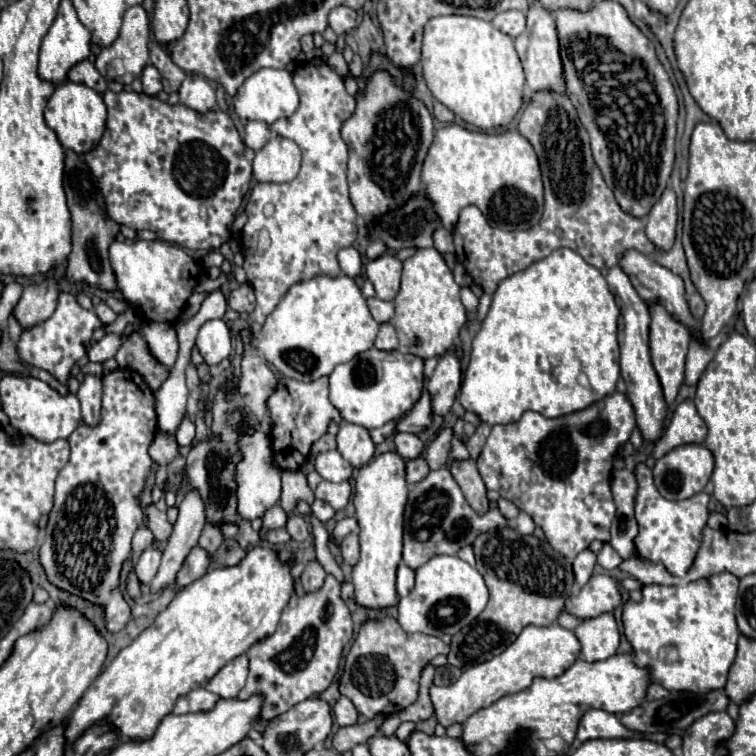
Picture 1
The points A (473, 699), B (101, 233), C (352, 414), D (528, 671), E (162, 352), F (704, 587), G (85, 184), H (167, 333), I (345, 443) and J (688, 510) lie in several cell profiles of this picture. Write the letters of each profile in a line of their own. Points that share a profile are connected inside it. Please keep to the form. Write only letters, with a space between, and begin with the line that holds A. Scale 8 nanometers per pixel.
A D
B G
C
E H
F
I
J

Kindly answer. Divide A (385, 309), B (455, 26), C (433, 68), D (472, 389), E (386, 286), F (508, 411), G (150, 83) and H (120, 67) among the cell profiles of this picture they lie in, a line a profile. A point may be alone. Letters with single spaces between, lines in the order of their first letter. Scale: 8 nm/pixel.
A
B C
D F
E
G
H

